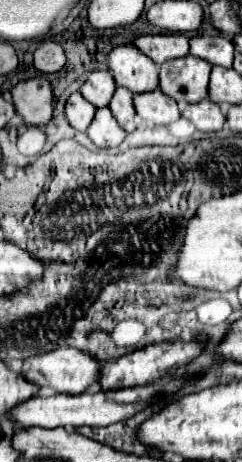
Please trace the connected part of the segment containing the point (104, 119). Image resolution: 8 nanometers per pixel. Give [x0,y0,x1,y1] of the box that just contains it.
[88,108,126,148]

